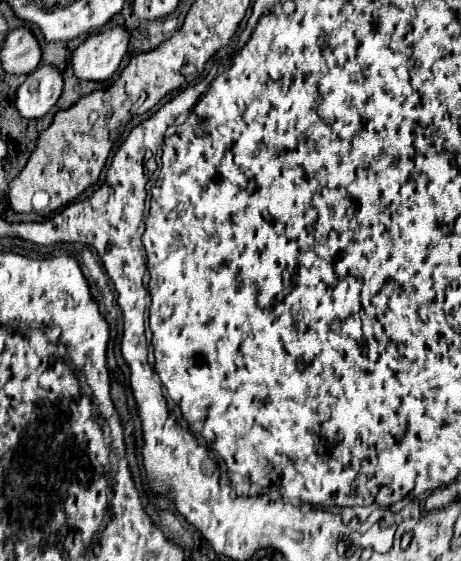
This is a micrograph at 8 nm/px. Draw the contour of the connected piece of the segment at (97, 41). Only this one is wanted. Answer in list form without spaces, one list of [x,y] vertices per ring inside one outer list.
[[[113,28],[89,36],[71,54],[71,68],[79,80],[105,82],[119,68],[127,52],[129,34],[125,28]]]

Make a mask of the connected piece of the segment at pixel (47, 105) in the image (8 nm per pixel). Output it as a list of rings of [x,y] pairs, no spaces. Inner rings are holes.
[[[43,66],[27,76],[27,80],[17,88],[15,110],[25,120],[43,118],[61,94],[63,78],[55,66]],[[37,84],[35,90],[31,86]]]

